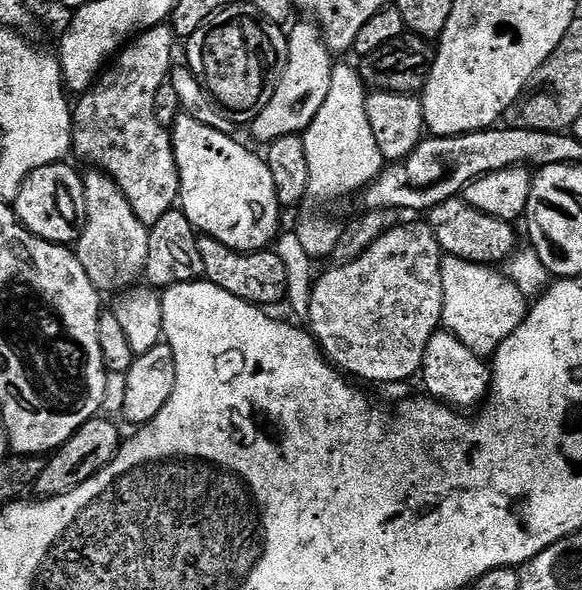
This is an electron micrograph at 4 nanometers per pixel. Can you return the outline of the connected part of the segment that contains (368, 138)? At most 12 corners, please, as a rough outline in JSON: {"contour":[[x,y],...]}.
{"contour":[[334,64],[303,136],[309,197],[364,190],[387,162],[360,72]]}

